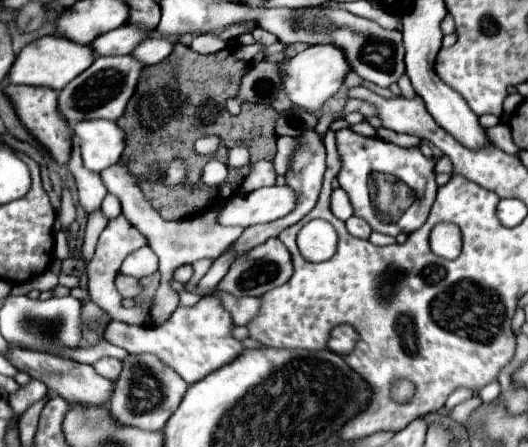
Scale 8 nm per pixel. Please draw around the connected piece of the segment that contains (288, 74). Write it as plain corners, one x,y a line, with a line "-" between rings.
325,45
307,47
305,51
279,61
281,81
287,91
287,97
309,113
319,111
323,107
323,103
339,91
339,87
345,79
345,73
349,69
351,67
349,67
349,63
345,63
345,55
341,55
341,51
337,51
337,47
325,47

